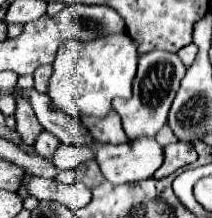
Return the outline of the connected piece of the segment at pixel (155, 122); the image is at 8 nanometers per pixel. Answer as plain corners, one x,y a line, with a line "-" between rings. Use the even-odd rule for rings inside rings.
149,51
139,57
139,69
133,81
133,97
129,101
113,99
113,109
121,115
123,129
129,139
137,139
141,135
155,137
155,133
167,123
167,113
183,75
185,75
185,67
175,53

